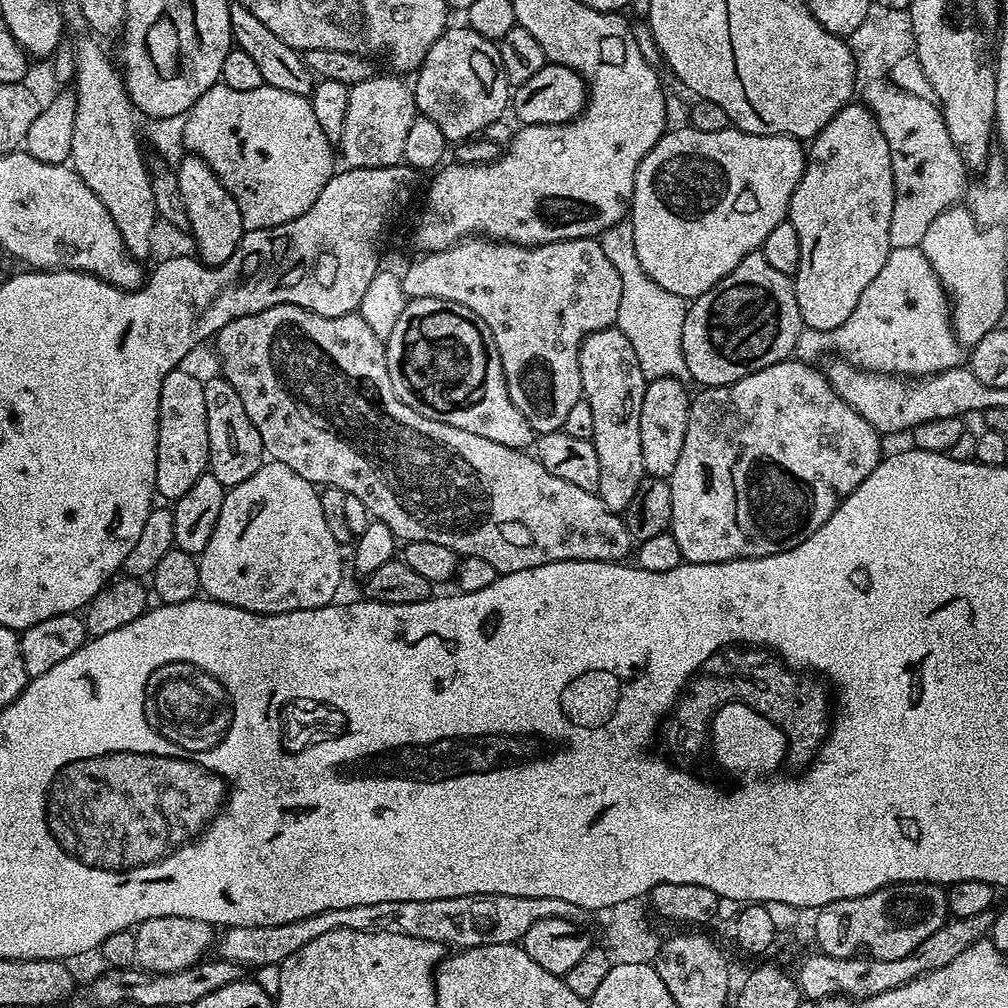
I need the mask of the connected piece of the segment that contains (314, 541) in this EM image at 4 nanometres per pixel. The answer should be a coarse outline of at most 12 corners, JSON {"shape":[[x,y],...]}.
{"shape":[[269,459],[225,491],[207,599],[325,608],[344,576],[317,485]]}

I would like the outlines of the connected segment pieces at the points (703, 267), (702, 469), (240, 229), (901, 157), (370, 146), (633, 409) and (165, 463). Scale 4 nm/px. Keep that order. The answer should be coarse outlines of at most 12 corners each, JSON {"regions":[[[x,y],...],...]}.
{"regions":[[[665,131],[634,178],[642,270],[701,296],[788,215],[806,148]],[[789,358],[692,396],[689,564],[794,550],[881,433]],[[195,154],[175,173],[200,263],[217,268],[246,229]],[[888,78],[863,103],[894,170],[893,248],[919,248],[968,184],[944,115]],[[401,77],[348,89],[338,152],[349,168],[404,159],[416,97]],[[620,328],[580,347],[598,495],[623,513],[646,476],[646,383]],[[178,367],[158,402],[156,496],[208,471],[204,380]]]}

